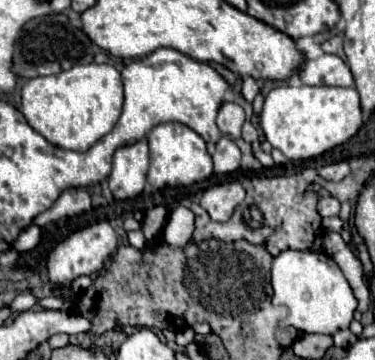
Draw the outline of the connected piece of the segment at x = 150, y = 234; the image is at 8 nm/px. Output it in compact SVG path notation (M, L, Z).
M154 207L148 211L144 223L142 223L142 231L146 235L148 241L154 241L158 237L158 233L162 231L164 223L166 223L166 217L168 217L168 209L166 207Z

